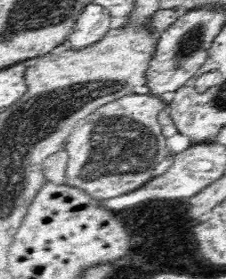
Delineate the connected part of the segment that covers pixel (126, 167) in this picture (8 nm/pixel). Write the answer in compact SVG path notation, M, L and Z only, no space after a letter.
M126 94L80 120L74 133L78 137L78 129L82 127L82 131L90 137L90 165L72 179L88 177L89 196L99 201L130 193L154 178L156 167L168 162L166 138L158 121L158 113L166 106L166 102L153 94Z

